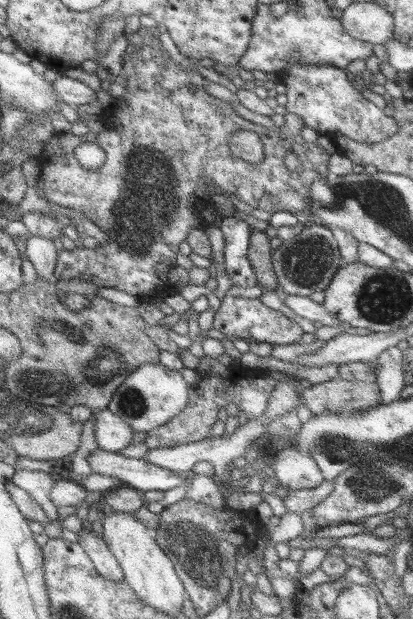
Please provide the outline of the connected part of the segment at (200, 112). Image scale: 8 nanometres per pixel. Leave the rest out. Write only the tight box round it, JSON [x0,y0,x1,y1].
[37,22,333,301]

